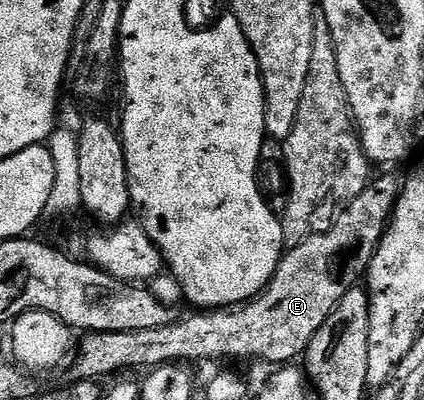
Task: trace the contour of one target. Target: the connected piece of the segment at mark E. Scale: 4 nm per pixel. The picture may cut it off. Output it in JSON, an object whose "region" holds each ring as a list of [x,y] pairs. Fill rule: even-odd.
{"region":[[[393,175],[374,178],[322,235],[308,235],[299,246],[288,248],[282,254],[271,281],[247,303],[238,303],[235,307],[197,309],[192,312],[194,315],[186,319],[185,316],[178,317],[174,323],[163,325],[160,329],[82,334],[72,360],[72,378],[101,381],[104,375],[128,372],[125,371],[128,367],[152,369],[165,363],[189,361],[185,359],[262,359],[272,365],[289,365],[300,360],[311,345],[311,337],[319,333],[319,325],[331,317],[335,305],[343,301],[356,280],[353,278],[357,275],[357,267],[361,273],[368,272],[369,263],[385,236],[402,190],[402,180]]]}

